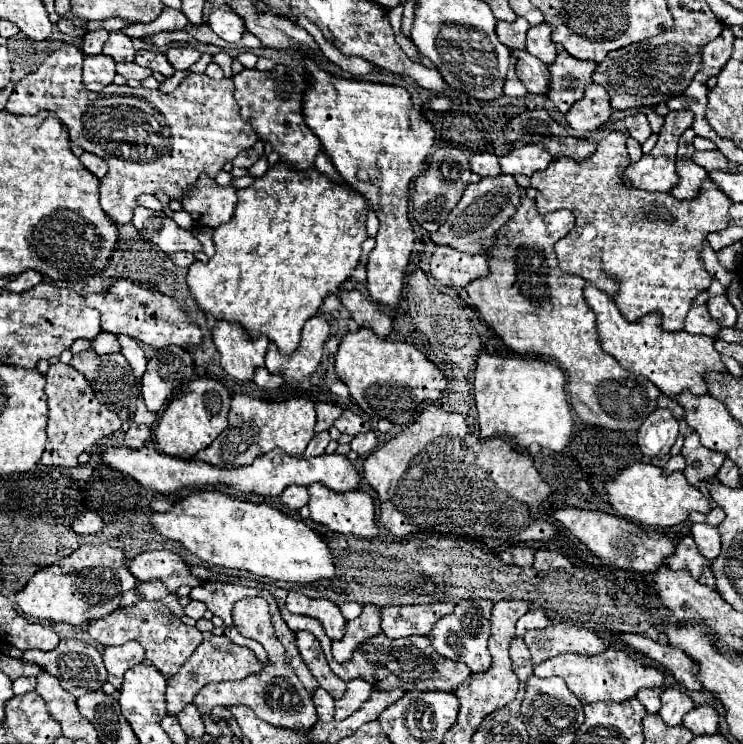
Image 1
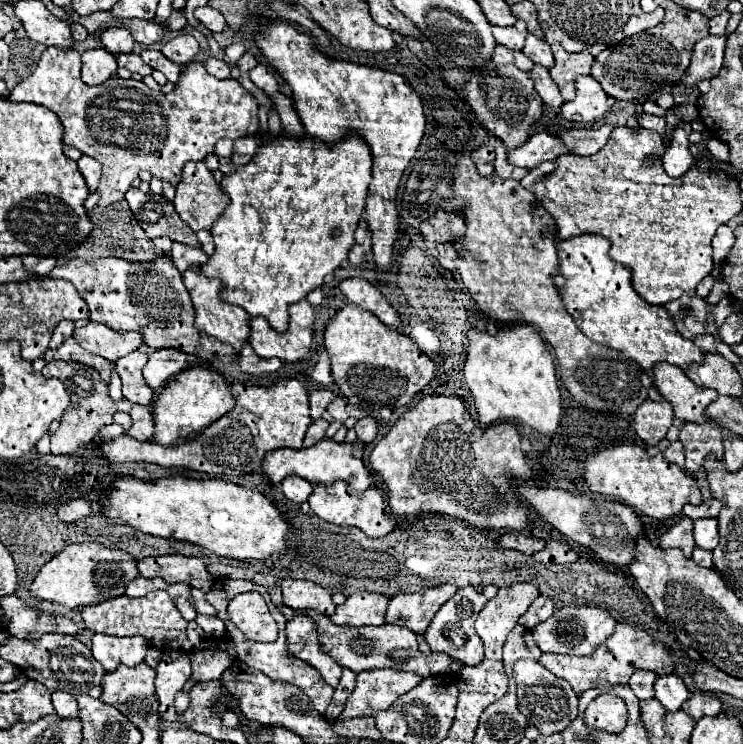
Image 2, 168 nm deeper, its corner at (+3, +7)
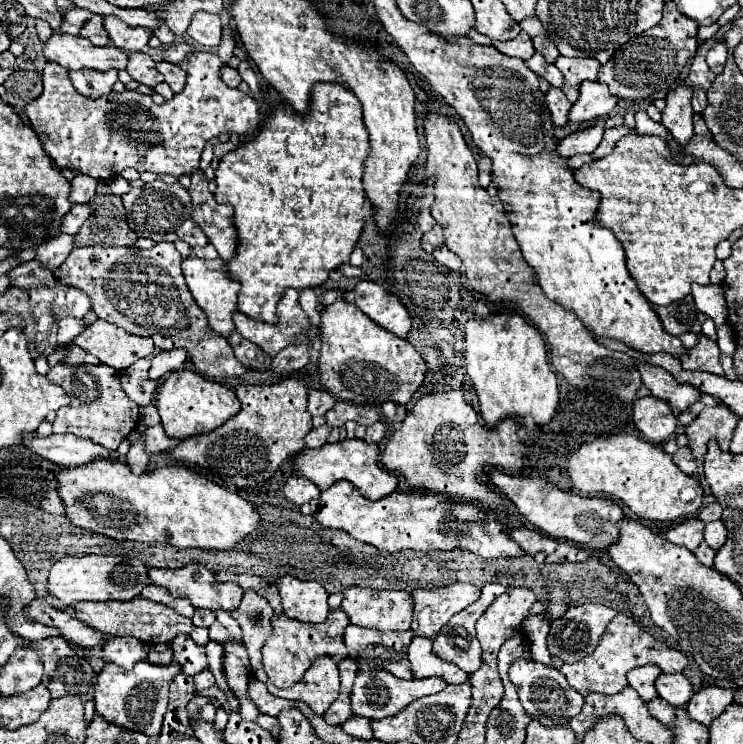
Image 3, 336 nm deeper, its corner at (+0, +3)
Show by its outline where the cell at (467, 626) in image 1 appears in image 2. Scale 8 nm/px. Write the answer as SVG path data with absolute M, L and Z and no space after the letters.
M478 585L478 587L464 587L460 589L448 603L440 607L436 617L432 619L428 631L426 631L426 641L434 653L446 653L454 659L460 659L464 665L476 665L484 659L484 647L480 637L474 631L474 621L486 601L490 601L498 593L496 585Z

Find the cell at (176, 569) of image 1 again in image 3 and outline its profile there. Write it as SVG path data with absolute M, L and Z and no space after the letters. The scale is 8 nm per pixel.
M185 565L181 569L149 569L149 579L155 585L169 589L173 597L189 597L195 607L237 609L243 589L235 583L221 583L201 565Z

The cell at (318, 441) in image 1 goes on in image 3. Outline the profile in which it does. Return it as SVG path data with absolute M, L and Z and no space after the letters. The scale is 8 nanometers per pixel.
M321 425L321 427L313 427L307 437L305 437L305 443L309 449L319 449L327 443L327 437L331 433L331 427L329 425Z

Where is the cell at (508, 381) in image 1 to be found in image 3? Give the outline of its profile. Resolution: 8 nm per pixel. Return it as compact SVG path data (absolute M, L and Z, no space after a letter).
M507 309L489 319L469 319L465 323L465 359L487 427L515 415L531 415L537 425L547 425L553 419L559 405L557 377L547 363L541 333L519 313Z

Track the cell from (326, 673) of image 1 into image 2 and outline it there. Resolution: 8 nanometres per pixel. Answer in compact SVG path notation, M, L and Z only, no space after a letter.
M296 615L294 619L290 619L286 623L286 643L288 643L288 653L292 657L298 657L316 667L328 685L332 687L338 685L342 667L328 653L324 653L318 641L316 621L312 617Z

